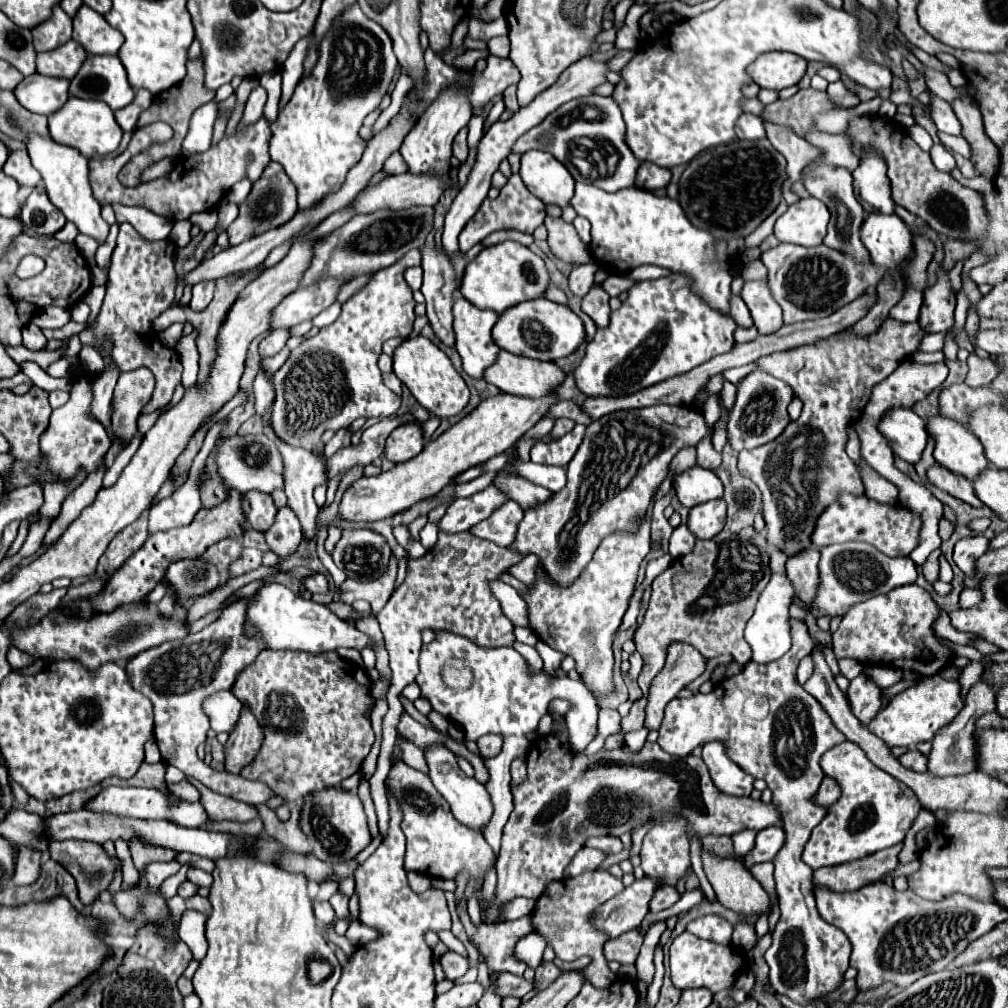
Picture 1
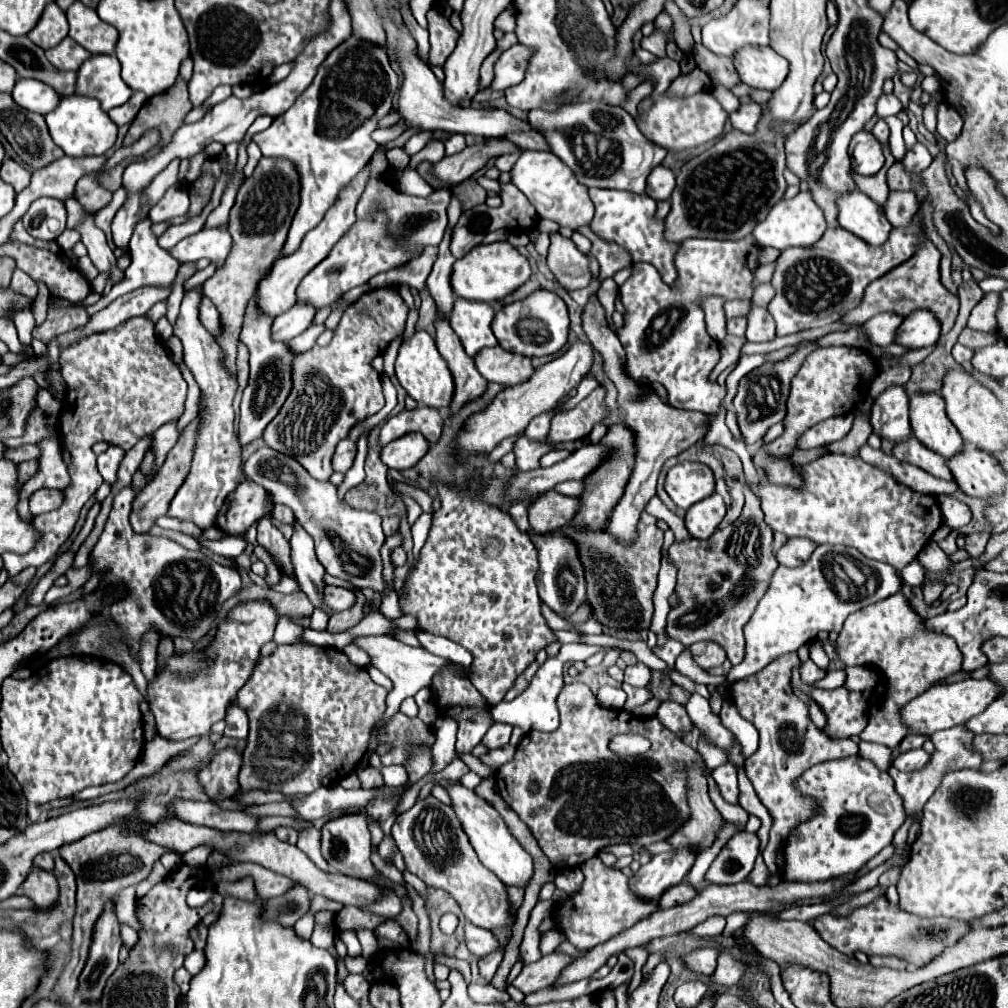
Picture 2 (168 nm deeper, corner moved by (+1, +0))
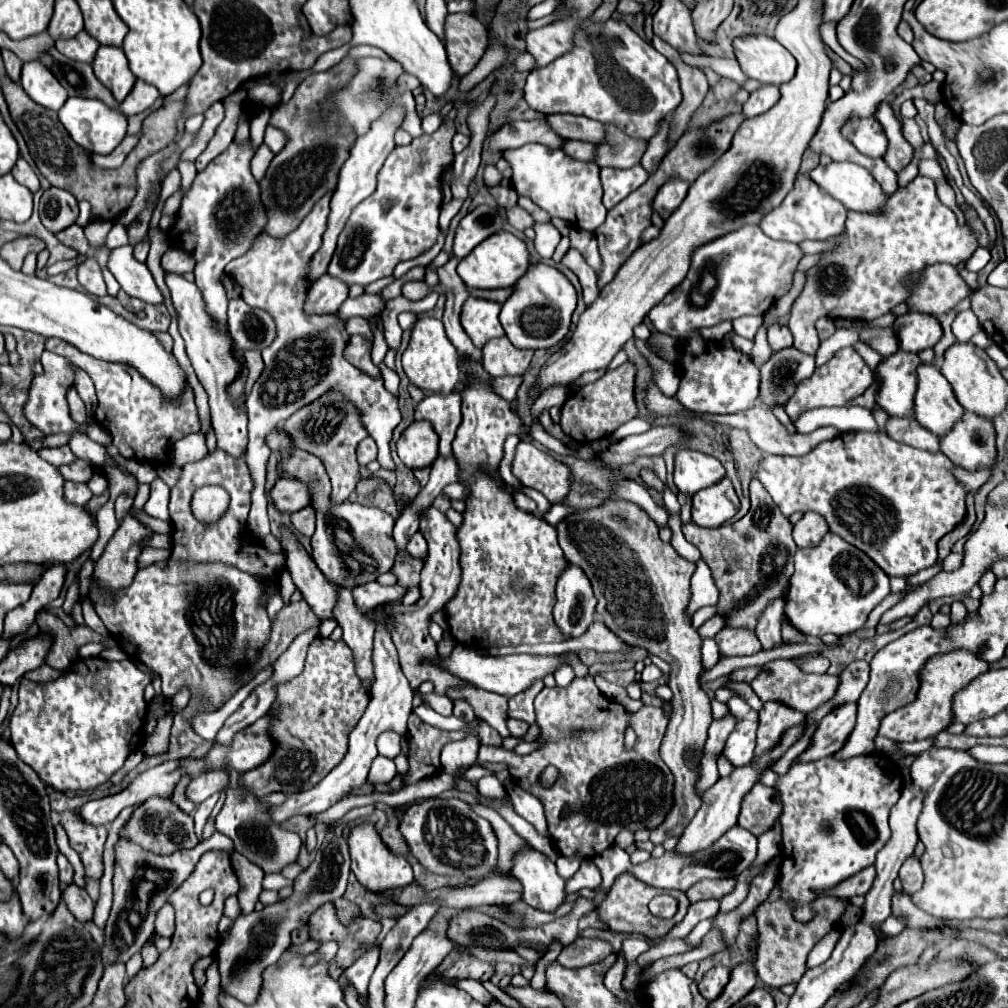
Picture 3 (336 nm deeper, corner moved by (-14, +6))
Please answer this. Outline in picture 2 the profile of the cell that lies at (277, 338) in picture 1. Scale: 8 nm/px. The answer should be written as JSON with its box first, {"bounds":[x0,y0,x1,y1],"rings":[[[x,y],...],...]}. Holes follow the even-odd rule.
{"bounds":[273,302,317,342],"rings":[[[295,302],[287,312],[279,314],[273,320],[273,338],[289,342],[291,338],[305,332],[311,326],[315,312],[317,312],[317,308],[313,304]]]}

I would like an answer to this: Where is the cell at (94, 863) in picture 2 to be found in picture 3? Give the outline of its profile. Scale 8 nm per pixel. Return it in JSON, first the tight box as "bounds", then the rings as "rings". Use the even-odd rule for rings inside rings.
{"bounds":[120,798,198,856],"rings":[[[150,798],[142,806],[138,806],[132,812],[130,820],[124,824],[124,828],[120,830],[120,838],[132,840],[140,848],[148,852],[156,852],[158,856],[170,856],[176,850],[194,848],[198,844],[192,816],[182,812],[172,800],[164,800],[164,798]]]}

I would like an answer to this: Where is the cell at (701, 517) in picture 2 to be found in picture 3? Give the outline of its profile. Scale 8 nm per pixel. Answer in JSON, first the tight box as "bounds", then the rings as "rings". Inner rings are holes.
{"bounds":[692,478,740,528],"rings":[[[728,478],[692,496],[692,520],[704,528],[718,528],[740,510],[740,500]]]}

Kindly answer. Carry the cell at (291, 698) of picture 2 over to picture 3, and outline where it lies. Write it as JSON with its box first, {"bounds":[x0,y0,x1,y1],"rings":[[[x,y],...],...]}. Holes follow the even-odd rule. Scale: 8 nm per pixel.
{"bounds":[240,638,370,796],"rings":[[[316,638],[308,646],[306,666],[300,676],[276,686],[276,700],[270,710],[270,736],[274,740],[274,752],[270,758],[254,770],[240,774],[240,788],[244,792],[252,792],[252,796],[264,796],[268,792],[300,792],[316,786],[340,760],[344,752],[348,752],[348,734],[358,724],[370,700],[370,692],[364,692],[364,684],[354,670],[352,650],[342,642],[334,642],[332,638]]]}

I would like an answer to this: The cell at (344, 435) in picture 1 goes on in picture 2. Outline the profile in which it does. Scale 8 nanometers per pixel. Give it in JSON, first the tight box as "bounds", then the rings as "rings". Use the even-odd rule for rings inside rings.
{"bounds":[333,440,357,472],"rings":[[[343,440],[341,444],[337,444],[335,456],[333,456],[333,468],[337,472],[347,472],[353,466],[357,454],[357,446],[353,444],[353,440]]]}

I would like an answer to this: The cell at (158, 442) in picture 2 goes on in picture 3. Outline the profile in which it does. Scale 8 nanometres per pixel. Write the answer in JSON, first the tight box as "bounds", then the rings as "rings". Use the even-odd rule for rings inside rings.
{"bounds":[144,478,170,520],"rings":[[[158,478],[150,484],[152,492],[150,492],[150,500],[146,502],[144,510],[150,512],[152,518],[160,518],[160,520],[168,520],[168,498],[170,498],[170,488],[160,482]]]}

